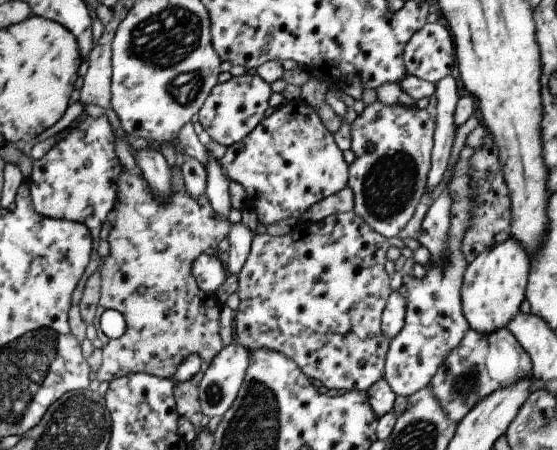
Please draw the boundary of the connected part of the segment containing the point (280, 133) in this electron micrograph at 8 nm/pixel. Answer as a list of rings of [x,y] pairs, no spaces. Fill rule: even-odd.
[[[293,99],[276,108],[273,114],[265,117],[251,134],[239,142],[228,145],[219,164],[230,180],[235,180],[244,187],[249,200],[253,200],[258,222],[273,224],[291,216],[301,219],[303,214],[333,194],[341,192],[348,185],[348,164],[343,159],[343,151],[333,139],[333,134],[325,128],[315,108],[303,101]]]

